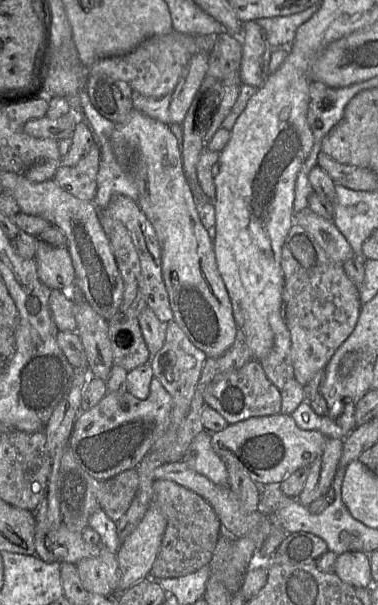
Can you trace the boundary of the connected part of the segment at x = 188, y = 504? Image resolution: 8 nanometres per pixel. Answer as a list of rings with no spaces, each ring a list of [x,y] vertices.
[[[158,479],[152,486],[150,506],[163,514],[167,524],[149,577],[154,580],[176,578],[208,566],[221,532],[221,522],[211,505],[200,495],[176,482]]]

